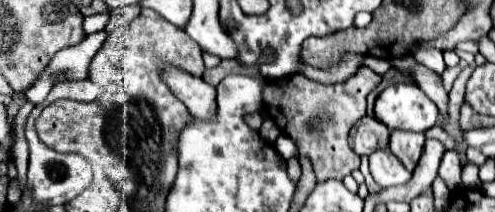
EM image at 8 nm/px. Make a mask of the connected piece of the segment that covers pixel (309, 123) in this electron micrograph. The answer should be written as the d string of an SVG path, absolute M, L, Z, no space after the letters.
M368 67L360 69L360 73L356 73L346 83L336 85L314 83L300 75L282 77L274 81L268 79L262 85L262 101L266 105L268 115L274 117L274 123L280 127L280 131L294 141L298 153L310 159L316 179L342 181L346 175L360 167L360 157L348 147L348 133L352 125L366 115L366 95L380 81L382 77Z

